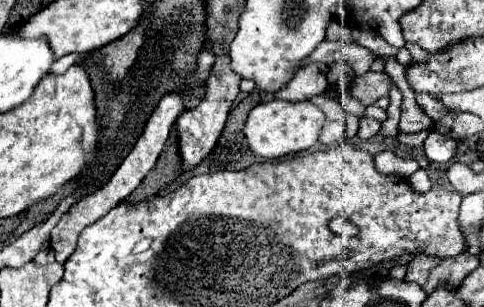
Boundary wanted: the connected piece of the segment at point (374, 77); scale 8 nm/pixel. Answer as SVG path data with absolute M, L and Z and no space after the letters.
M365 73L355 77L353 83L353 97L363 105L373 105L379 97L389 93L391 79L387 73Z

